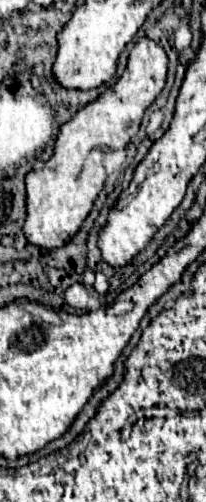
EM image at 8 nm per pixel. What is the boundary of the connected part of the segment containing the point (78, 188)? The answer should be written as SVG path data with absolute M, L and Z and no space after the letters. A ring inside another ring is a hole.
M141 38L131 54L123 76L107 88L97 100L83 106L73 120L59 126L55 138L53 156L45 162L43 170L31 170L25 176L27 194L27 216L25 216L25 238L41 248L61 248L81 228L83 220L91 212L93 200L103 188L107 172L101 158L107 150L125 148L137 134L141 118L147 106L159 96L167 78L167 54L165 50L149 40Z

